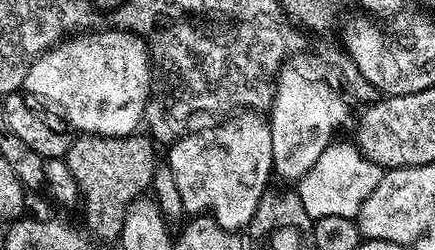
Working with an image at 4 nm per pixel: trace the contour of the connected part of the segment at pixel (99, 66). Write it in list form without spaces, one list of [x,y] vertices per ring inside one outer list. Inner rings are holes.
[[[87,30],[64,38],[36,58],[25,74],[22,91],[28,97],[40,96],[53,107],[60,108],[76,133],[89,136],[132,135],[138,129],[135,127],[144,123],[147,101],[151,98],[151,53],[146,39],[136,32],[95,31]]]

